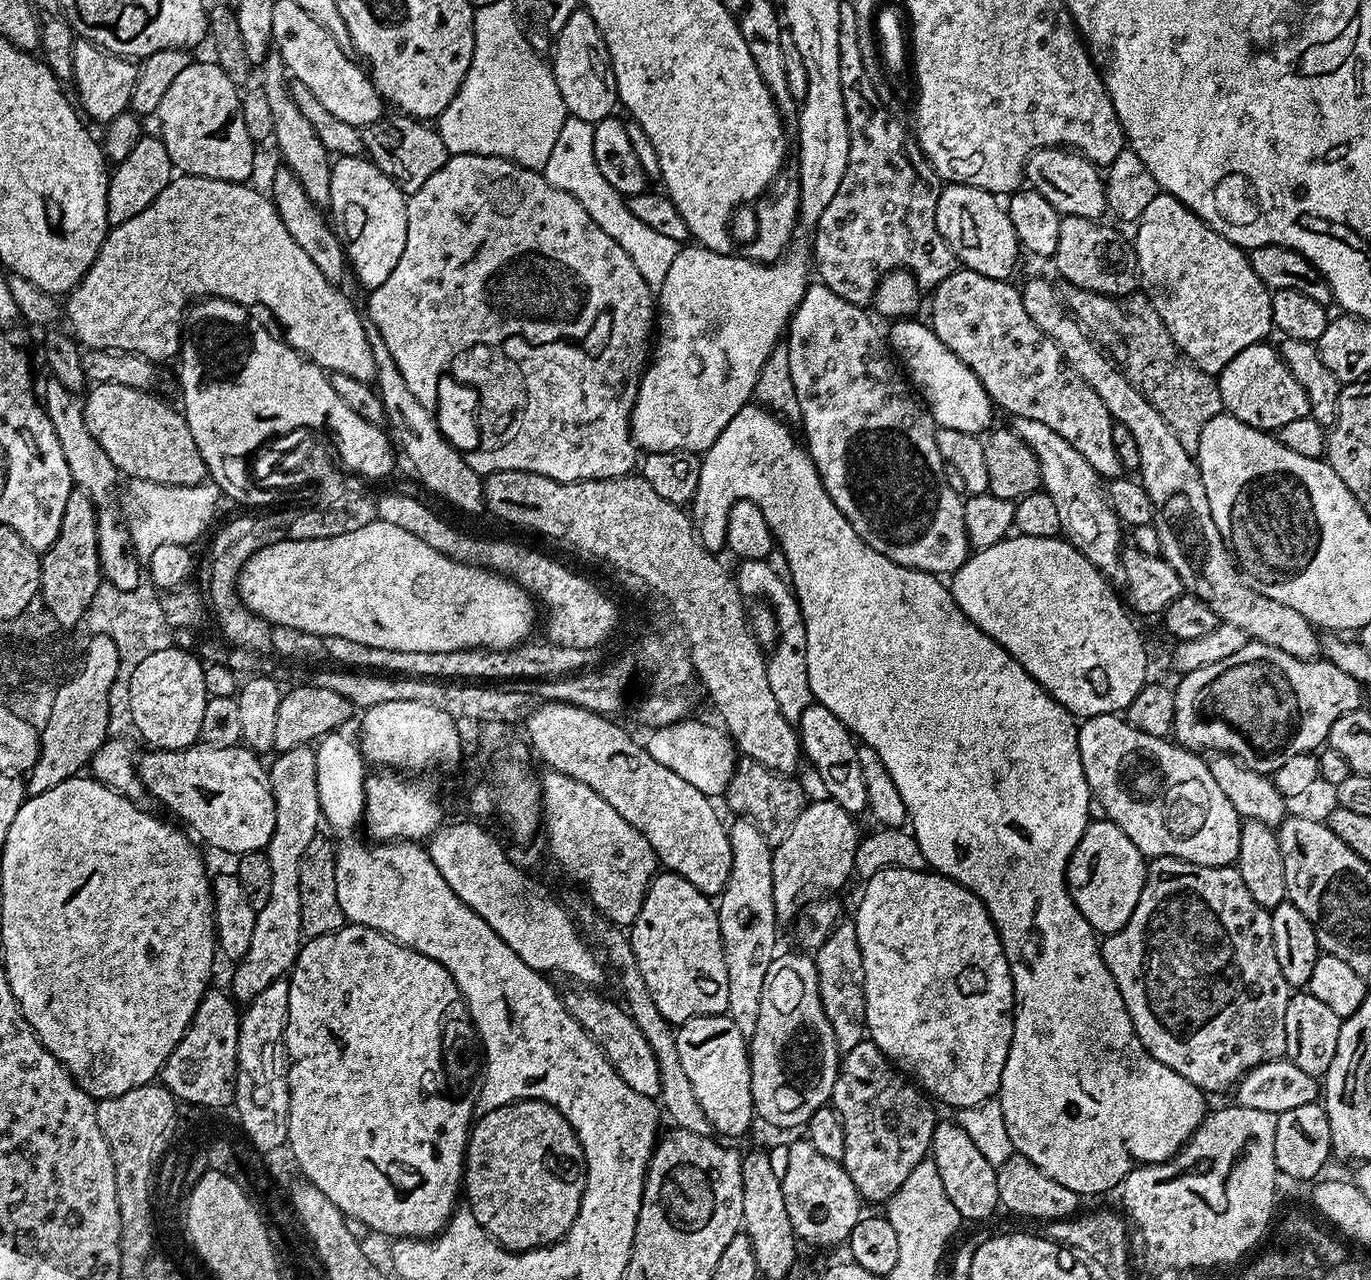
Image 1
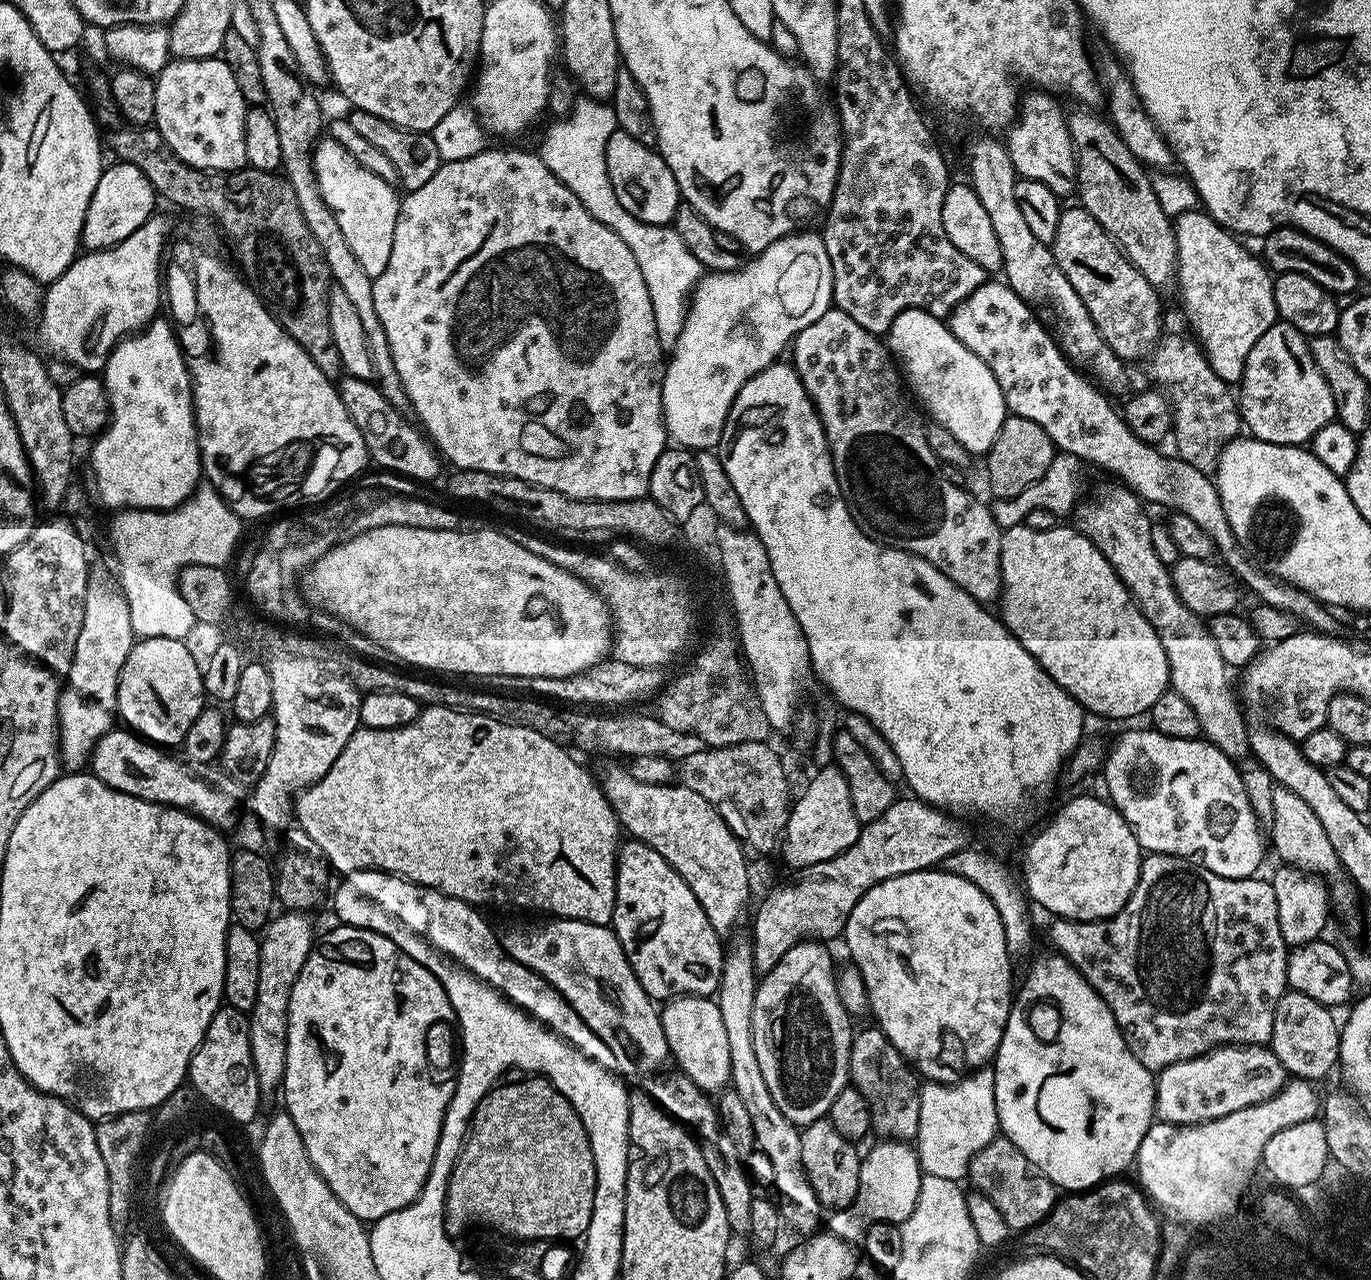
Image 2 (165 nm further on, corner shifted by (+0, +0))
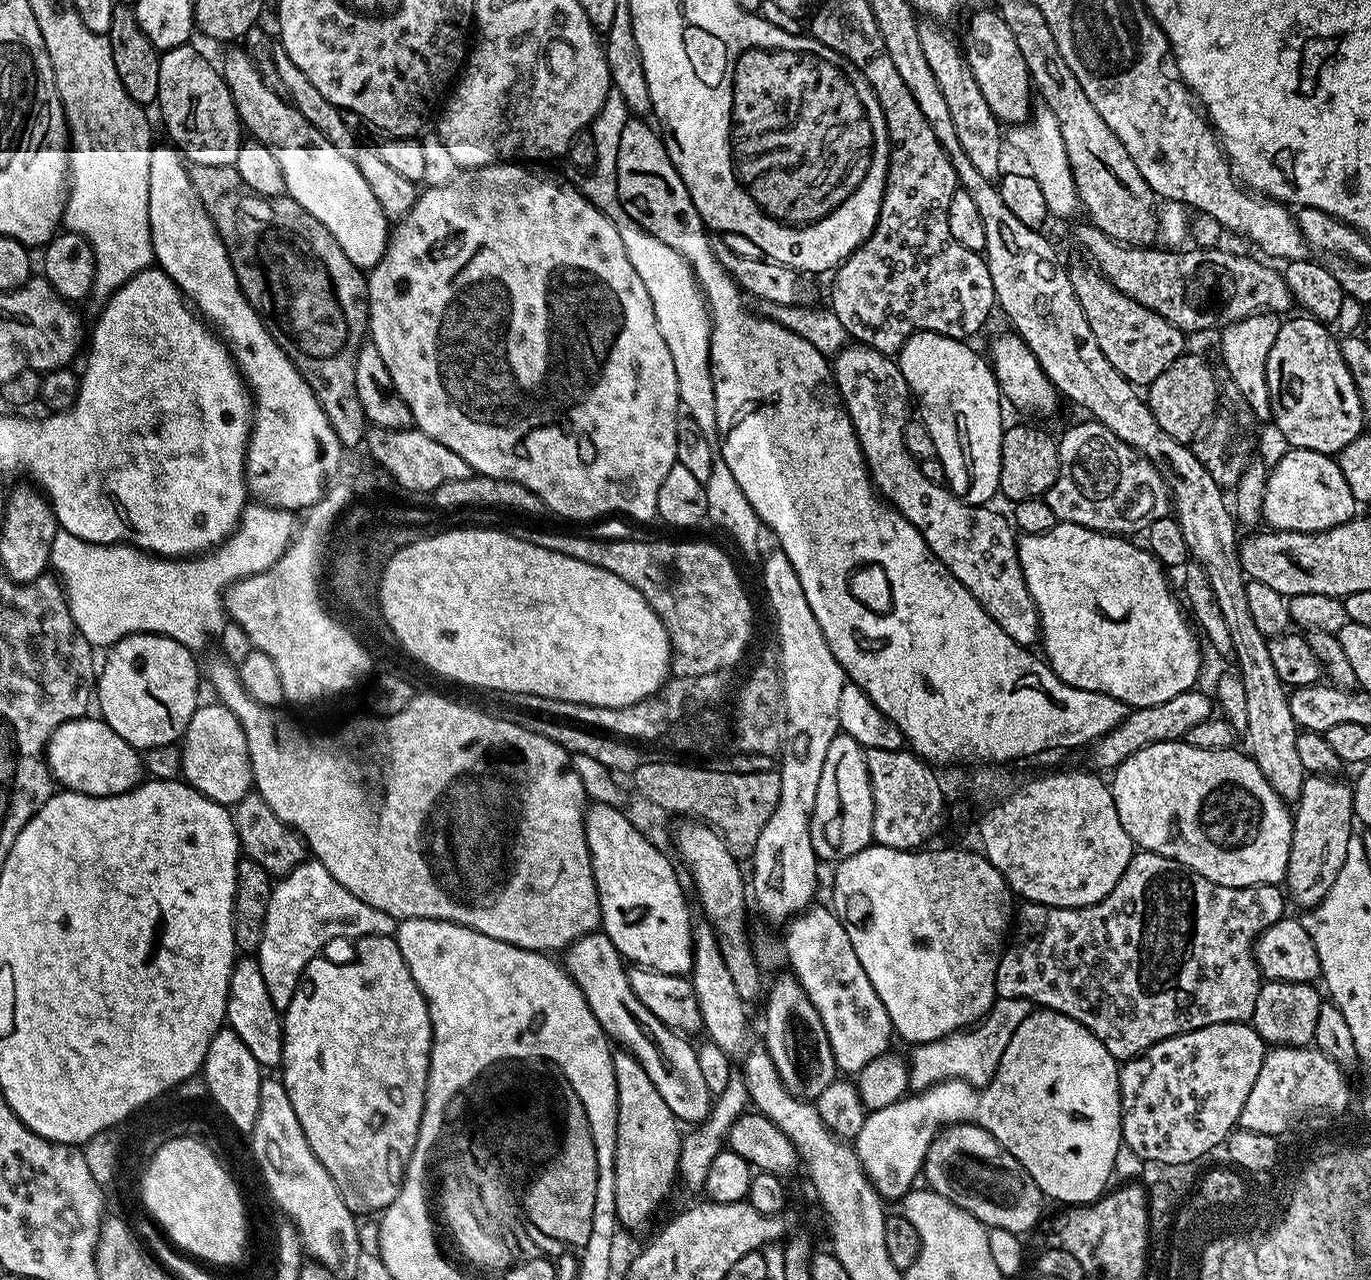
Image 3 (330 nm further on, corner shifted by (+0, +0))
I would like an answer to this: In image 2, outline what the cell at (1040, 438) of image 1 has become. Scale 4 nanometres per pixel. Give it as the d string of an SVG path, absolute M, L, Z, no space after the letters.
M1115 487L1102 489L1096 500L1085 499L1077 504L1074 527L1077 532L1090 538L1098 550L1102 550L1106 562L1114 566L1118 578L1128 588L1146 622L1154 626L1162 642L1162 650L1166 650L1171 691L1182 694L1182 698L1194 706L1203 739L1218 746L1218 750L1228 756L1247 757L1249 721L1244 720L1245 709L1234 691L1234 684L1228 681L1230 669L1224 663L1222 654L1218 654L1218 646L1214 646L1207 623L1182 602L1172 581L1169 565L1158 559L1154 542L1150 542L1153 521L1148 520L1144 513L1145 505L1140 497L1128 488Z

